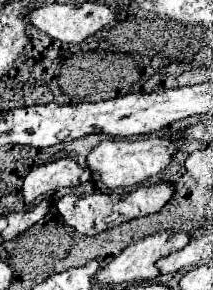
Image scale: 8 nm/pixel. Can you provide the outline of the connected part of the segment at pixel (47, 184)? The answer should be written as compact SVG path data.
M66 157L44 163L30 169L30 173L24 177L24 201L26 205L30 205L40 195L54 193L58 187L74 187L80 181L82 167L74 159Z

